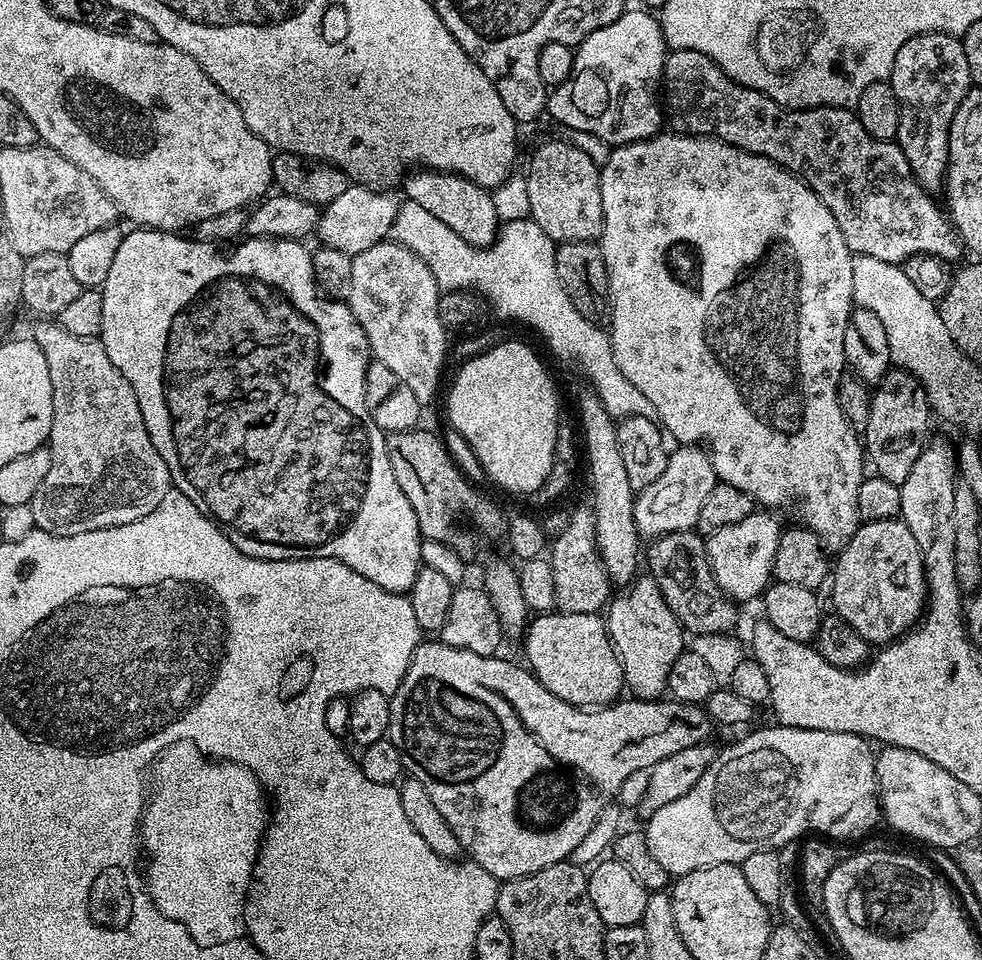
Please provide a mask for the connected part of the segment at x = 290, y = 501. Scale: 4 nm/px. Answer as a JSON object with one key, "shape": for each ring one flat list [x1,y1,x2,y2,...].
{"shape":[[136,226,131,230,125,231,122,238,122,246,118,246,118,254,114,254,114,262,110,266,110,274,106,274,106,282,102,289,102,330,98,339,101,346,106,350,106,354,110,354,110,362,114,362,114,366,118,366,122,378,126,378,126,382,130,382,130,386,138,398,138,406,142,410,142,418,146,422,146,430,150,434,150,442,154,442,154,450,158,450,158,454,162,454,162,462,166,462,166,466,170,470,173,489,186,494,186,498,190,498,190,502,194,502,194,506,198,506,198,510,202,510,204,516,213,520,228,535,230,542,234,542,234,546,238,546,238,550,242,550,242,554,250,554,254,558,262,558,263,560,303,558,306,556,334,558,338,562,350,566,350,570,362,574,362,578,382,586,388,592,397,594,411,593,414,578,422,567,420,563,420,541,422,537,418,526,418,518,414,518,414,506,410,506,410,502,406,499,406,494,402,494,402,490,394,478,394,470,390,466,390,458,388,457,385,433,381,432,380,427,374,422,374,418,370,418,370,410,366,406,366,370,370,363,368,339,364,337,362,326,354,318,354,314,347,303,342,300,333,300,332,297,325,296,321,292,318,282,314,278,312,252,309,249,304,249,305,245,301,241,275,240,269,236,244,238,231,246,221,246,220,244,202,242,195,238,187,240,184,237,187,235,175,232,160,232,157,228]]}

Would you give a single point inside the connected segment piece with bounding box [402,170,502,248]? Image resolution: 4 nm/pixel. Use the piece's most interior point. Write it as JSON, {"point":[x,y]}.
{"point":[468,209]}

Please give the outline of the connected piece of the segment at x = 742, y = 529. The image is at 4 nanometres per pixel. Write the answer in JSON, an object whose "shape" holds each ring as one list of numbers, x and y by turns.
{"shape":[[754,510,742,522,734,526,722,526,722,530,709,532,706,536,710,570,716,579,716,585,733,602,752,600,761,595,773,579,774,553,778,550,778,538,782,524,775,520,768,510]]}

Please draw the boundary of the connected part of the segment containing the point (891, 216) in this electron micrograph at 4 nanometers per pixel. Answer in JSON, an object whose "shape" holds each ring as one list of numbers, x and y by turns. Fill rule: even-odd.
{"shape":[[677,48,665,55,662,104,666,109,667,123,675,131,685,136,715,136,735,148,758,154,800,177,810,186,810,190,814,190,814,194,818,194,818,198,822,198,826,210,830,210,834,222,838,222,838,230,842,230,846,246,855,255,873,256,882,258,882,262,903,265,911,256,937,256,940,260,951,262,962,253,961,241,949,217,916,181,899,144,866,134,855,111,846,108,783,108,766,94,731,80,699,48]]}

